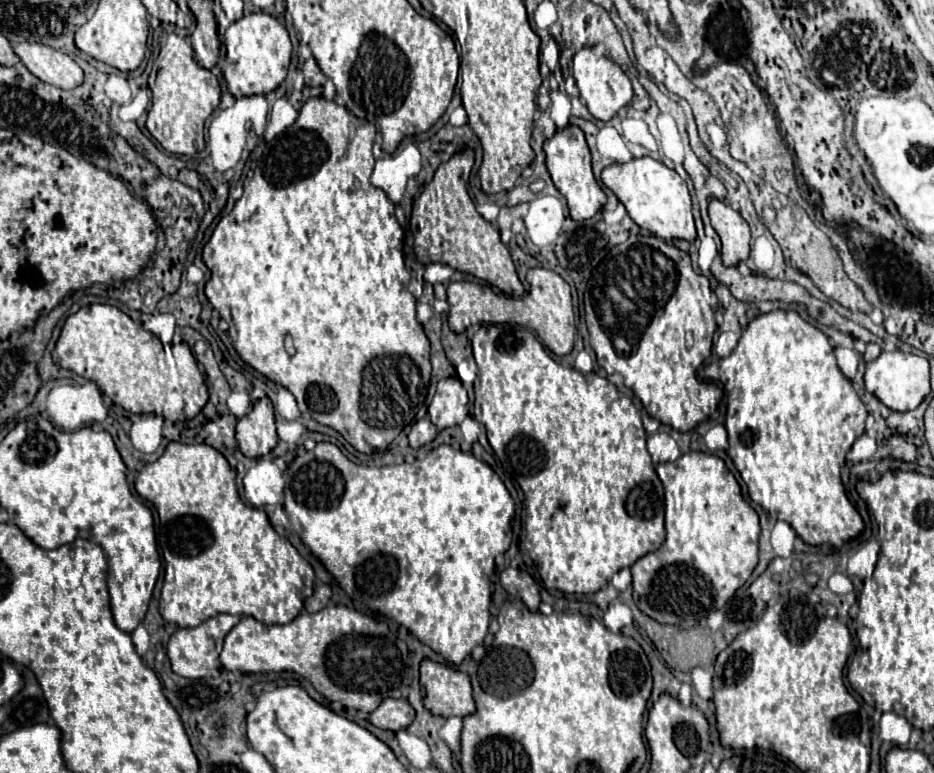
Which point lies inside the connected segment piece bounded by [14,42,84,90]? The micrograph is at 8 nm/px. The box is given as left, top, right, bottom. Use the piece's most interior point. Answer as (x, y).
(53, 67)

